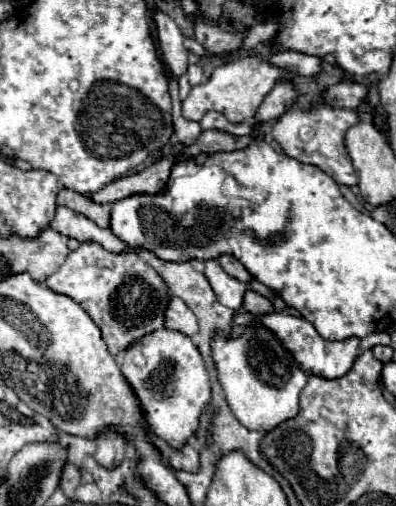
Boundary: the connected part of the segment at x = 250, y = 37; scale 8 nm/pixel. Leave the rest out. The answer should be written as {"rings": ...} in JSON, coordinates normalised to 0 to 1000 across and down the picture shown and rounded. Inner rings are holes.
{"rings":[[[664,42],[664,45],[639,49],[639,53],[629,57],[624,73],[614,77],[614,85],[609,85],[604,97],[639,97],[639,93],[644,93],[649,85],[659,85],[659,81],[684,81],[699,57],[705,57],[705,49],[689,45],[689,42]]]}

